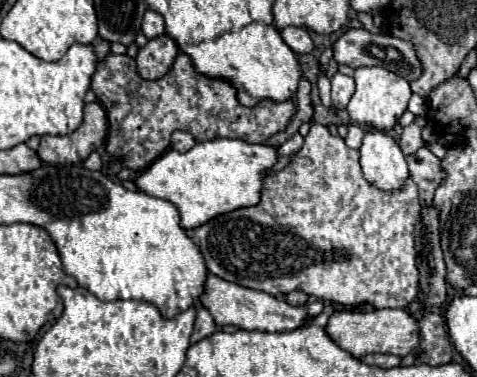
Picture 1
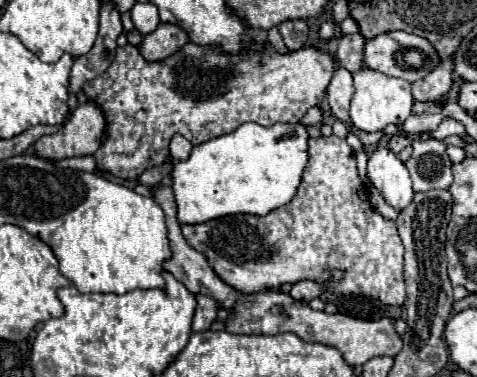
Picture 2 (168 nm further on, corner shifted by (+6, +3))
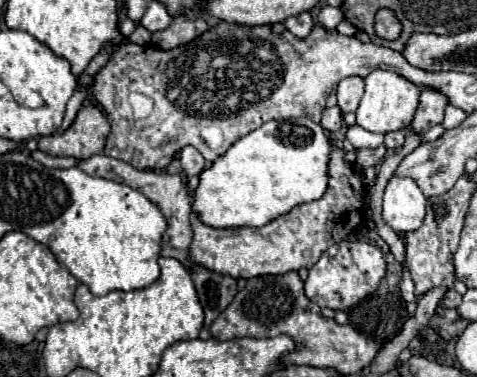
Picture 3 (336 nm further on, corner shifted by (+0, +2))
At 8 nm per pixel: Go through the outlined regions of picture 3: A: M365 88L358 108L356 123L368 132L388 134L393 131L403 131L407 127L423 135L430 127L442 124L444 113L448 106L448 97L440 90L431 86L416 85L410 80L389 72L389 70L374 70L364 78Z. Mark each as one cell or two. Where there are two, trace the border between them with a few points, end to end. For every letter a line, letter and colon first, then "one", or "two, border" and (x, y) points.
A: two, border (420, 86), (418, 105), (409, 123), (410, 126)

